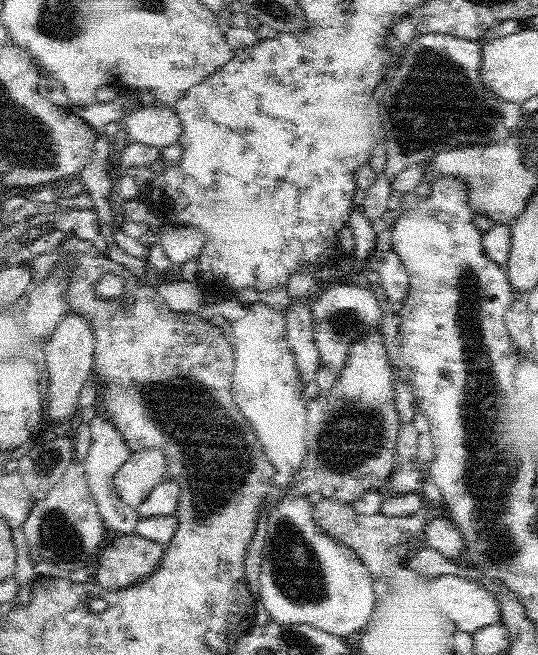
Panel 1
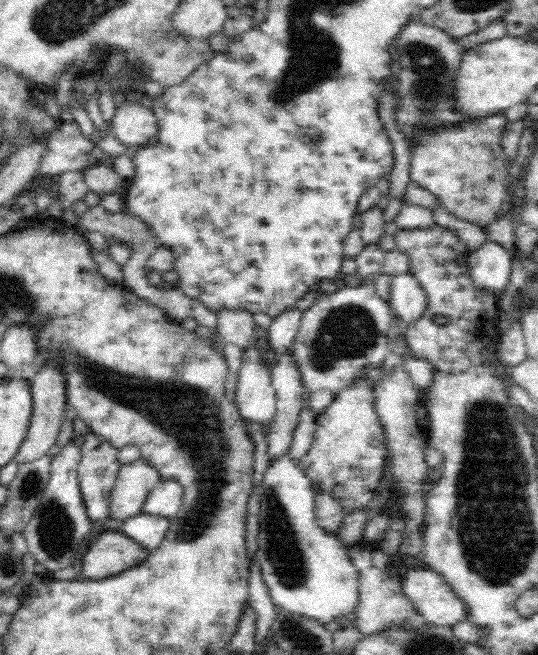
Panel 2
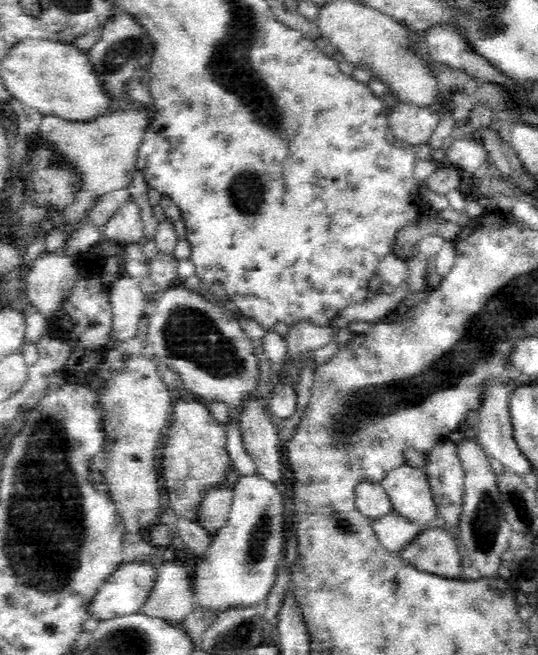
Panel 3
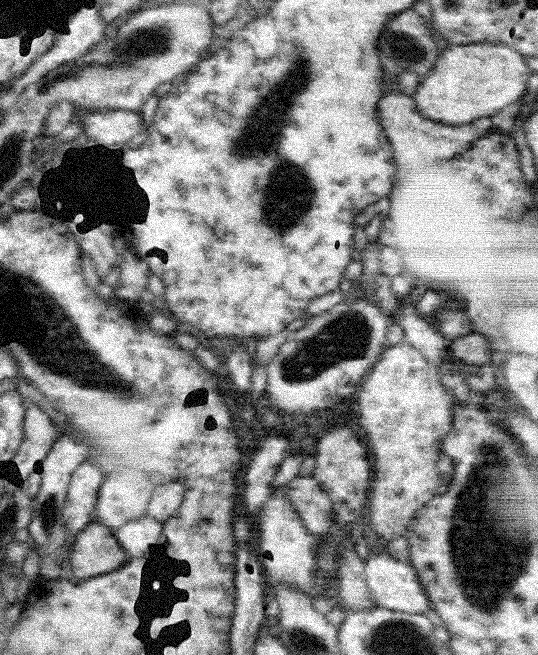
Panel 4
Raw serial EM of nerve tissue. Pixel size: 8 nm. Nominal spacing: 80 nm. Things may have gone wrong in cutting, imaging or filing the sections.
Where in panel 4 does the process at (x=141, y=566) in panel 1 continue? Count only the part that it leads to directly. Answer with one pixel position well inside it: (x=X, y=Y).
(x=94, y=552)

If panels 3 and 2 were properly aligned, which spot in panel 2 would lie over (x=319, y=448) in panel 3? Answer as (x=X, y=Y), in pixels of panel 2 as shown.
(x=218, y=448)

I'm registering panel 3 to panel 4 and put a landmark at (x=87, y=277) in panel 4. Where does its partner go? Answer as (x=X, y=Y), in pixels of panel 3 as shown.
(x=450, y=277)

